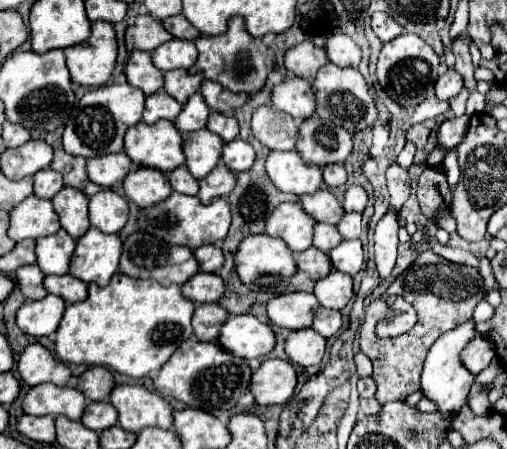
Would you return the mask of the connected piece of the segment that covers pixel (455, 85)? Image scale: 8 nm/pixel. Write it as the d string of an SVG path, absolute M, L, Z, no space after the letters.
M452 68L452 70L446 70L442 76L438 76L436 80L436 96L442 98L442 100L450 100L452 96L456 96L460 90L464 88L464 78L462 74Z

